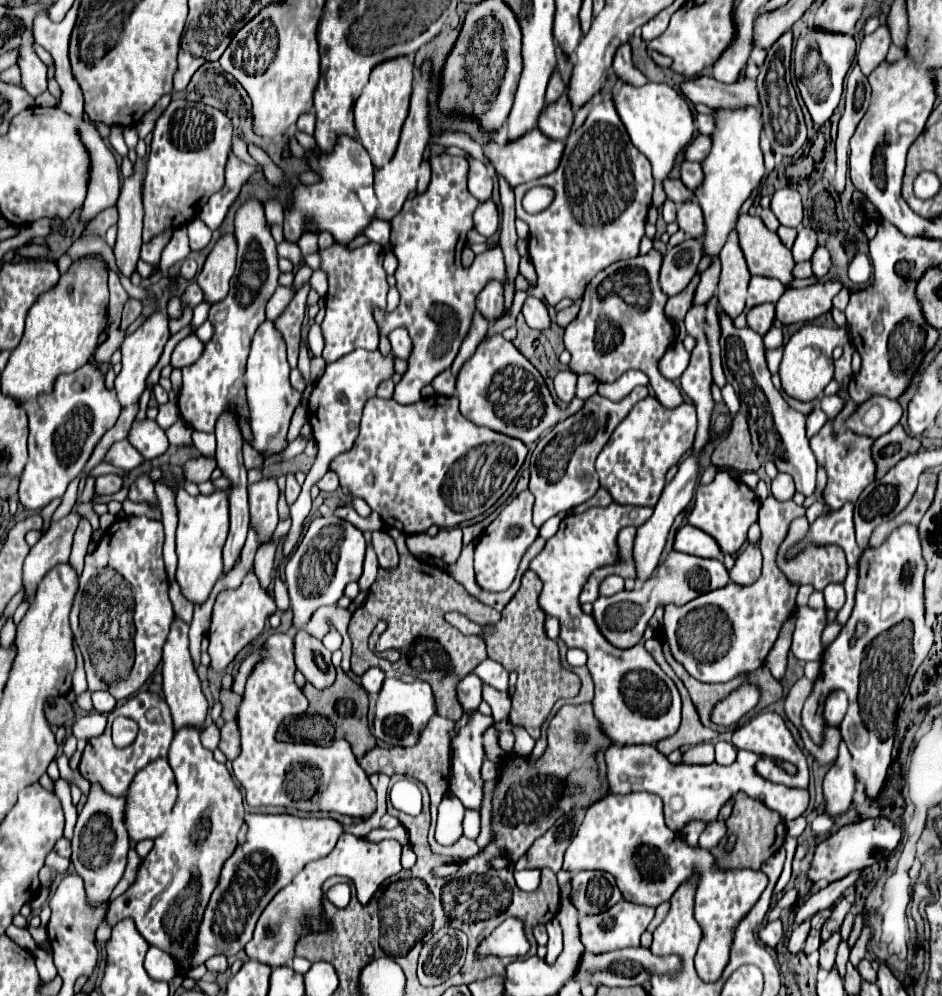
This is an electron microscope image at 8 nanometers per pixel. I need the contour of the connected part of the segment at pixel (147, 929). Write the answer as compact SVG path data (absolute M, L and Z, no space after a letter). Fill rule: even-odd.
M182 727L174 731L170 749L168 749L168 763L174 771L176 785L178 785L178 801L170 813L170 823L168 829L154 839L152 851L142 859L140 869L136 873L136 881L122 893L118 899L112 901L110 913L108 913L108 923L114 925L124 917L132 917L140 935L150 943L156 945L164 951L168 951L174 959L182 961L186 965L190 951L194 947L196 931L202 921L204 909L208 905L210 893L214 891L220 869L224 861L232 855L234 847L238 845L236 835L244 823L244 805L242 805L242 793L236 787L234 779L230 777L226 765L218 763L212 757L212 751L204 749L200 745L200 731L194 727Z

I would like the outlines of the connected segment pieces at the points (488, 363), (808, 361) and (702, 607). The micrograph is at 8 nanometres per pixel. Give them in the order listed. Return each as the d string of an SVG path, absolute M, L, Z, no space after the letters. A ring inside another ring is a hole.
M502 335L484 337L476 353L456 375L456 393L460 399L460 413L466 419L516 437L528 447L542 435L542 431L550 429L560 419L578 413L584 405L582 399L574 397L566 411L560 411L538 369L512 345L512 341L506 341Z
M804 325L800 331L796 331L790 337L790 341L784 345L784 357L780 363L780 381L788 397L794 397L798 401L812 401L824 391L824 387L832 381L832 375L834 375L832 349L848 341L846 328L845 331L842 330L844 330L842 327L826 328Z
M768 497L762 501L758 525L762 529L760 551L764 555L762 575L756 583L748 587L738 587L728 583L712 593L698 595L682 607L667 605L664 608L664 637L670 645L672 657L684 665L684 669L698 681L724 683L740 673L750 673L762 667L768 651L772 649L782 623L796 609L796 585L790 585L782 571L776 567L776 551L788 533L788 525L794 517L804 515L804 507L794 501L776 501ZM694 615L708 615L698 623Z

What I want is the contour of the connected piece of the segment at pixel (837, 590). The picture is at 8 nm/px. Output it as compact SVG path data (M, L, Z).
M830 583L822 593L824 593L828 609L834 609L834 611L842 609L842 605L846 601L846 593L844 593L844 587L840 583Z

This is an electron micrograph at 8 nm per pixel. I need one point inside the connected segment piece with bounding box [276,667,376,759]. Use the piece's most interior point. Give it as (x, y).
(339, 711)

